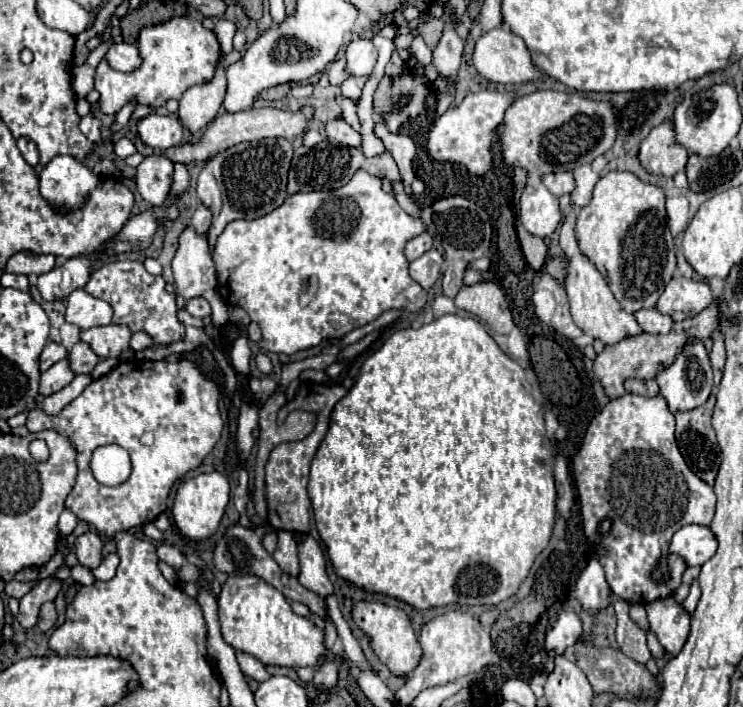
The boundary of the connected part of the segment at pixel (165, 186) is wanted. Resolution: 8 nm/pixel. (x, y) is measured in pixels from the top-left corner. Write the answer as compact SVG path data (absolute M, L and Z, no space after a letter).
M149 156L137 166L135 182L147 204L157 206L159 202L167 202L173 184L173 164L167 162L167 158Z

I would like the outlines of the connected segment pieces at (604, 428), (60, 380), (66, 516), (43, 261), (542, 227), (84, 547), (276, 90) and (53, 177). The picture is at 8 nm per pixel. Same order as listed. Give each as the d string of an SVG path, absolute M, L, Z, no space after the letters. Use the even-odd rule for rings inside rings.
M629 392L615 400L609 400L609 404L591 420L585 432L583 446L573 460L573 474L581 502L583 530L589 540L595 542L595 552L603 562L611 590L627 602L641 604L659 598L659 594L673 594L687 566L683 566L681 558L669 556L667 550L671 536L685 524L709 524L715 512L715 492L685 464L675 442L675 416L669 410L667 400L661 394L651 398ZM605 518L611 520L611 530L601 536L599 522ZM659 558L665 558L669 570L669 578L665 582L653 580L653 572L657 570Z
M61 360L55 366L51 366L51 370L47 370L47 372L41 374L39 394L41 396L51 396L51 394L59 392L61 388L65 388L73 378L75 378L75 374L71 374L69 362Z
M63 510L63 514L61 514L61 518L58 521L58 528L61 530L61 534L69 536L73 532L75 524L77 524L77 516L71 510Z
M19 252L13 254L5 266L5 272L11 274L45 274L55 266L53 254L31 254L31 252Z
M527 184L521 194L519 220L533 236L551 236L561 222L557 196L553 196L543 184Z
M89 530L75 538L75 554L79 558L79 564L85 568L95 568L101 562L101 548L103 542L97 532Z
M281 84L281 86L273 86L273 88L267 88L259 94L259 100L281 100L289 94L291 86L289 84Z
M55 156L39 174L41 196L53 206L71 210L83 204L85 196L97 186L97 176L75 156Z

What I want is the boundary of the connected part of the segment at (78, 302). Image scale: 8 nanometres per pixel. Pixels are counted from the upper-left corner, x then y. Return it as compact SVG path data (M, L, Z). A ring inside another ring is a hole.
M75 290L67 298L67 312L65 322L79 326L81 330L93 328L93 326L107 326L111 324L113 310L107 302L93 298L85 290Z

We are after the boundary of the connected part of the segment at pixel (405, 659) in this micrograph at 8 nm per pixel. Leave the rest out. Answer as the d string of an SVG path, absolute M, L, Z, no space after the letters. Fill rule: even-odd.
M373 600L357 602L351 610L351 616L353 616L355 626L369 638L369 646L373 648L381 664L385 664L391 670L391 674L399 678L409 678L423 658L423 650L417 642L409 616L397 606L387 606L383 602L373 602Z

